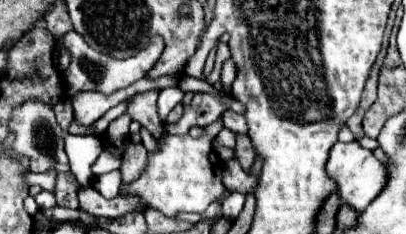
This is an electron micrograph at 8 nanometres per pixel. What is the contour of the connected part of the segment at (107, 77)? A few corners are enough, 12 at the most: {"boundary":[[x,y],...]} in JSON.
{"boundary":[[76,31],[64,43],[62,72],[70,97],[110,95],[148,75],[164,51],[162,37],[128,59],[94,51]]}

